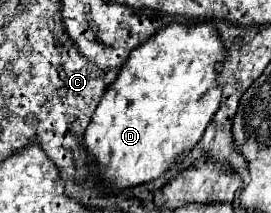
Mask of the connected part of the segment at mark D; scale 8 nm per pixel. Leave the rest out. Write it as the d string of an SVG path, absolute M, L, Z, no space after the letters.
M201 21L195 25L175 23L161 27L151 39L131 51L117 79L107 87L85 131L89 155L95 157L99 173L105 179L105 185L101 185L101 189L125 189L153 181L167 173L173 163L183 159L183 153L189 151L203 137L207 125L219 109L221 85L217 81L217 65L225 59L227 51L223 47L223 41L215 25L209 21Z

